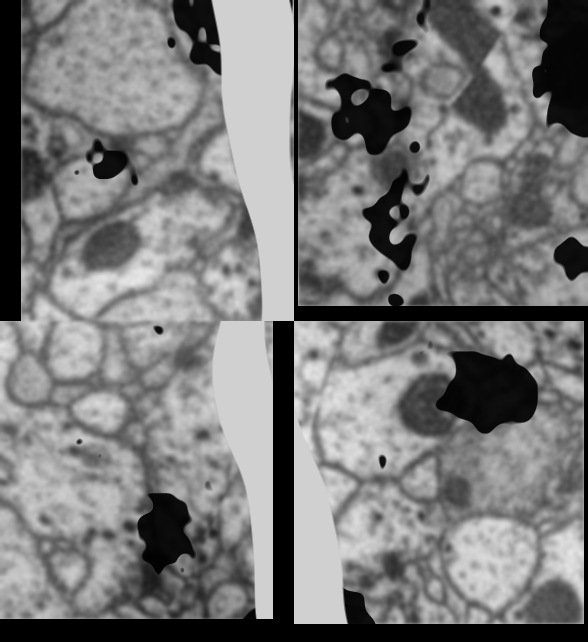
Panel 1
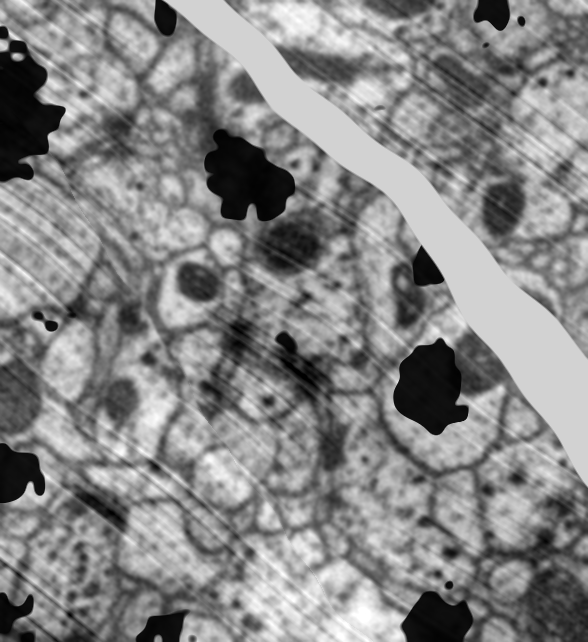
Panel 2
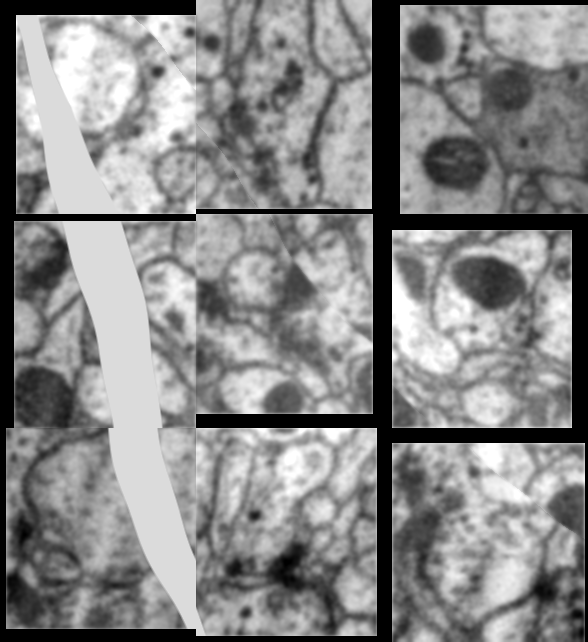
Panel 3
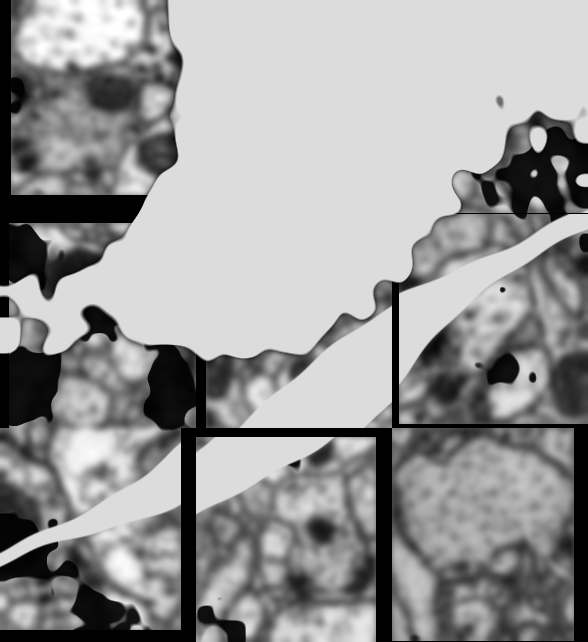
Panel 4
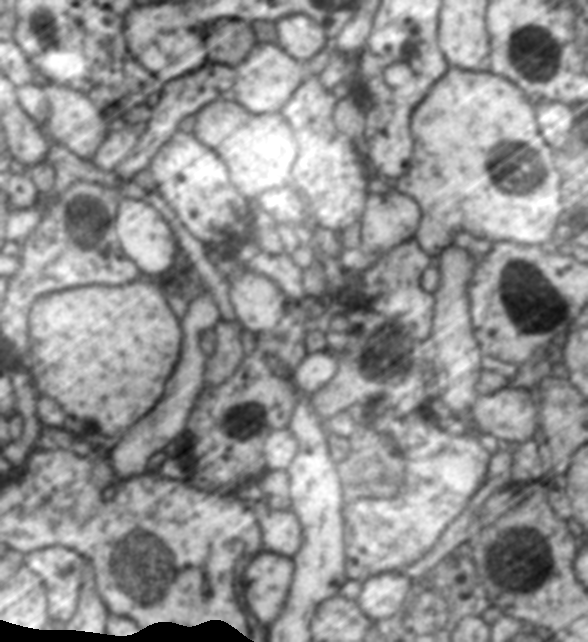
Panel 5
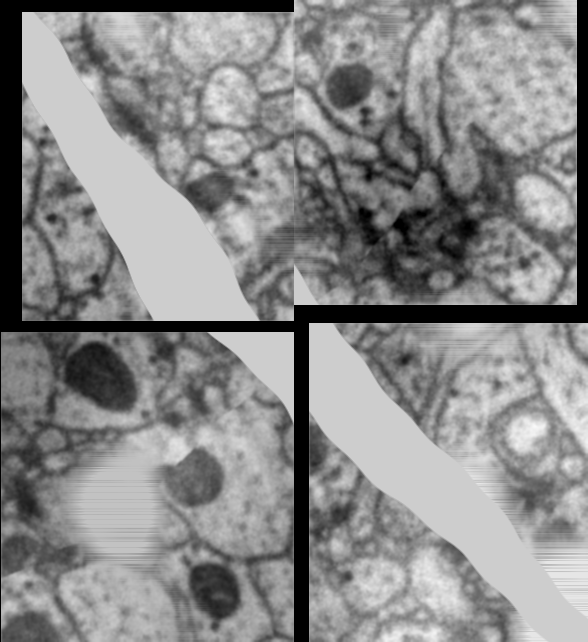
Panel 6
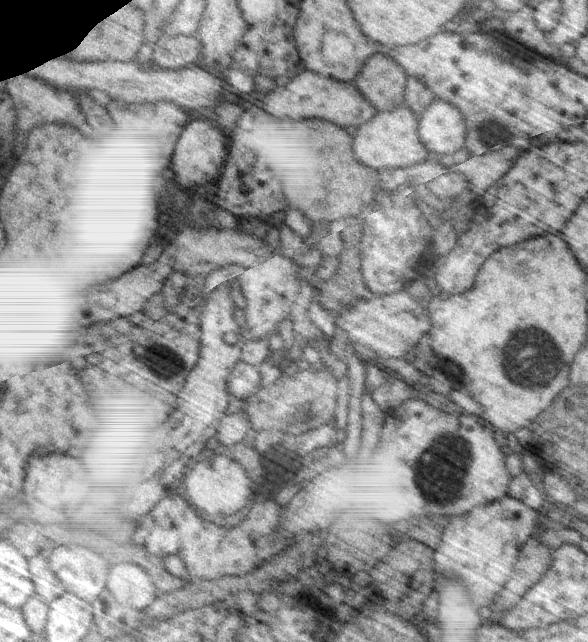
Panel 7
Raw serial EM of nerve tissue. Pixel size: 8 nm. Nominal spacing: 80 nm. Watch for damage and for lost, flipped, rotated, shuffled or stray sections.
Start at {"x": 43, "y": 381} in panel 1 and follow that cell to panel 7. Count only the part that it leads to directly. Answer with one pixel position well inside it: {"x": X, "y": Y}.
{"x": 381, "y": 80}

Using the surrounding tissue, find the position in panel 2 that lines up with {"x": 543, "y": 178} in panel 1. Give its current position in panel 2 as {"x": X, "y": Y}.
{"x": 464, "y": 63}

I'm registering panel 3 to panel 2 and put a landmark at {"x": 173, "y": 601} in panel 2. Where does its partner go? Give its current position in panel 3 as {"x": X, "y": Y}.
{"x": 109, "y": 137}

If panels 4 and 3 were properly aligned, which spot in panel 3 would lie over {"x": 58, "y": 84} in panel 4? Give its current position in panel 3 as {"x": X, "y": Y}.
{"x": 559, "y": 81}

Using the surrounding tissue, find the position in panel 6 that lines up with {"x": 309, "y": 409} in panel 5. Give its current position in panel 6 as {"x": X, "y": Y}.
{"x": 297, "y": 119}

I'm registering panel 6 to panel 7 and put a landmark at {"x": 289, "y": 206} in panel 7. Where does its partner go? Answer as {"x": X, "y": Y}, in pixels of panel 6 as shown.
{"x": 469, "y": 279}

